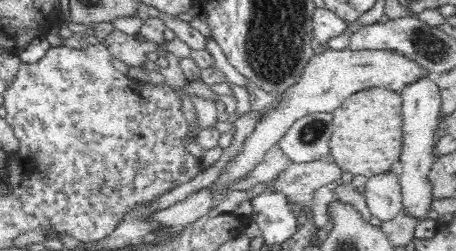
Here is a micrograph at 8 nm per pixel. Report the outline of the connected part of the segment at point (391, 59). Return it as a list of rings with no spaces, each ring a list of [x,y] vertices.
[[[320,48],[308,62],[302,74],[302,80],[290,86],[280,98],[268,106],[264,112],[264,118],[258,122],[254,132],[246,138],[243,154],[234,158],[222,178],[214,184],[226,186],[226,184],[240,179],[247,172],[252,171],[271,146],[281,140],[287,130],[301,116],[308,113],[329,112],[332,113],[352,94],[360,90],[373,88],[386,88],[401,93],[406,86],[422,80],[422,78],[434,77],[432,72],[424,68],[418,61],[393,50],[334,50],[332,48]]]

